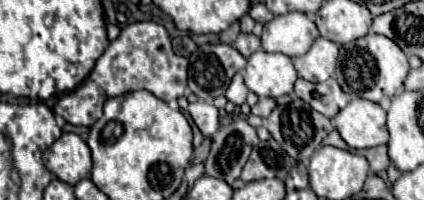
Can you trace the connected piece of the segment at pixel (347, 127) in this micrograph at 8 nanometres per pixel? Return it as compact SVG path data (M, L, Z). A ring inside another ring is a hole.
M351 100L335 118L333 124L341 138L355 150L387 144L389 132L385 126L385 110L369 100Z

